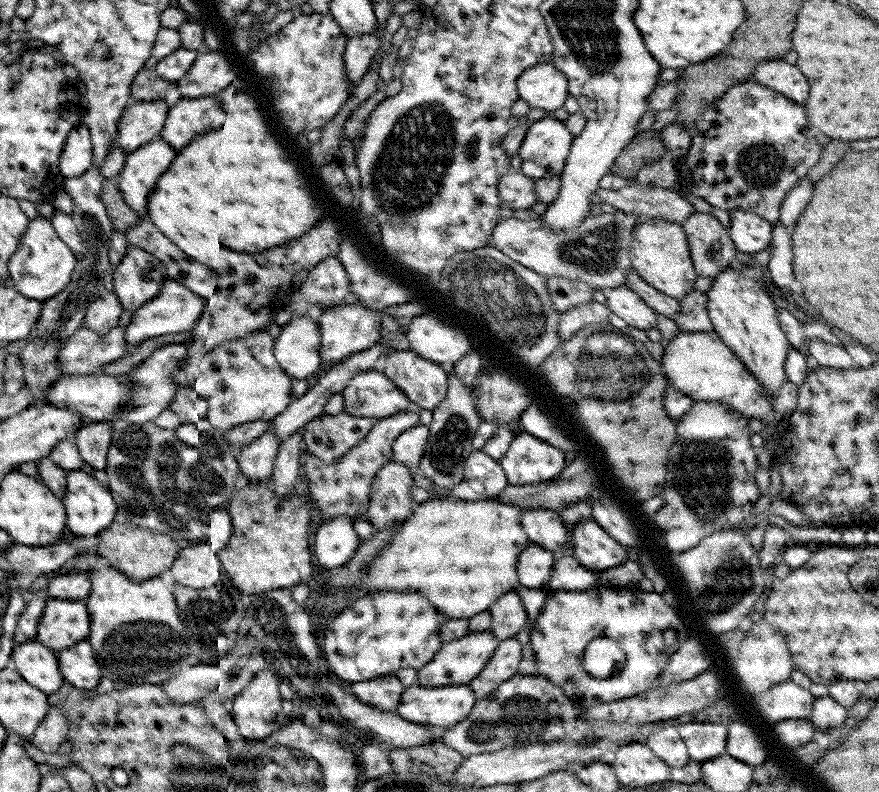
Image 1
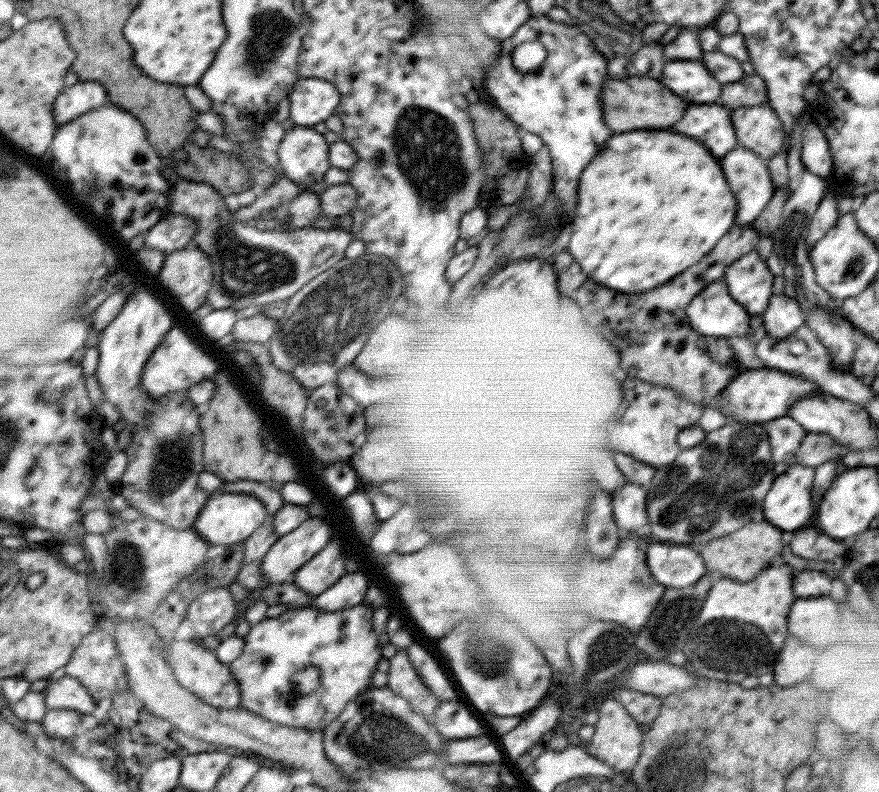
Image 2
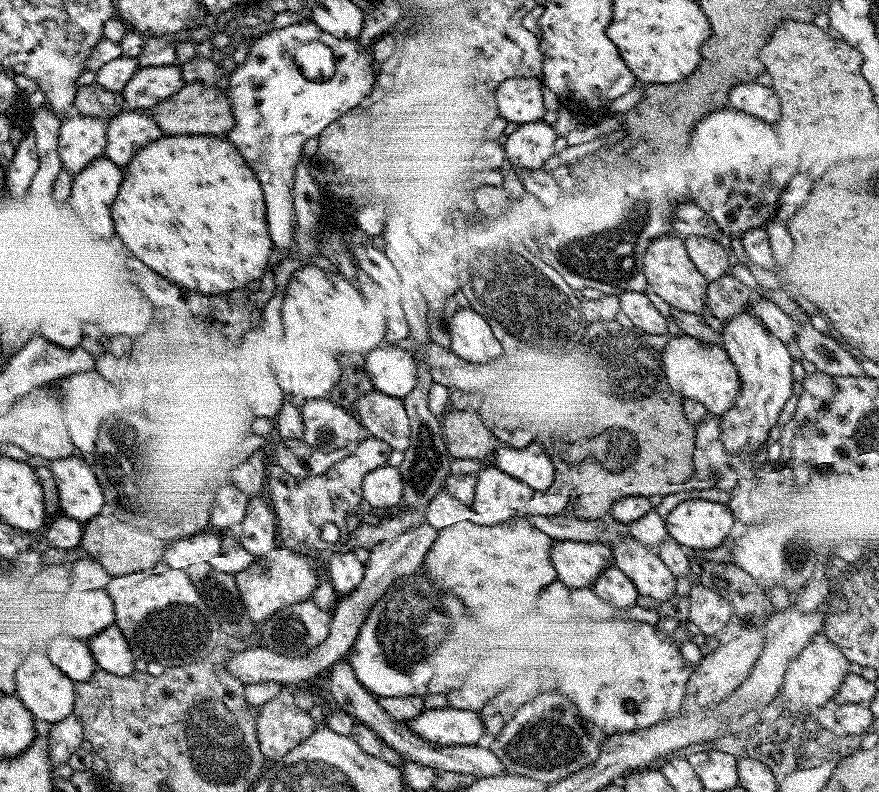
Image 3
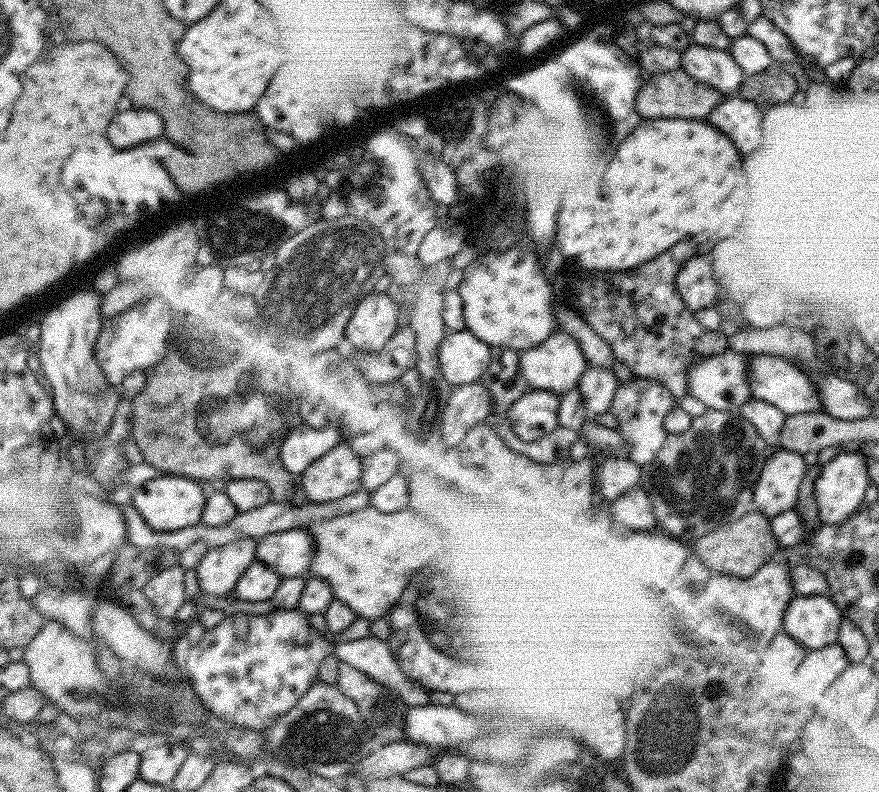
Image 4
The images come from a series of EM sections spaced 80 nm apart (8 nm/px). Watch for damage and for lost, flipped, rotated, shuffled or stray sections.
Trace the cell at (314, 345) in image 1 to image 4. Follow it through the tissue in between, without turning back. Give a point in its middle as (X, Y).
(597, 387)

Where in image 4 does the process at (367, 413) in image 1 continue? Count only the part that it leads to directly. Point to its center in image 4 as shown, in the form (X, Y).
(534, 415)

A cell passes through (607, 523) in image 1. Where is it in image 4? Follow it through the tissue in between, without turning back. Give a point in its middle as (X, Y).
(219, 570)

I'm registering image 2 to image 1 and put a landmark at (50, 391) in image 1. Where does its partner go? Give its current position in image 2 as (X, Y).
(832, 386)

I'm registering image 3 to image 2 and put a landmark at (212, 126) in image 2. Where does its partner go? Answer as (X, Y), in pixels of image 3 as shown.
(622, 122)

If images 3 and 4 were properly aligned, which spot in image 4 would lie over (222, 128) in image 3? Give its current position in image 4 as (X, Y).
(642, 111)

